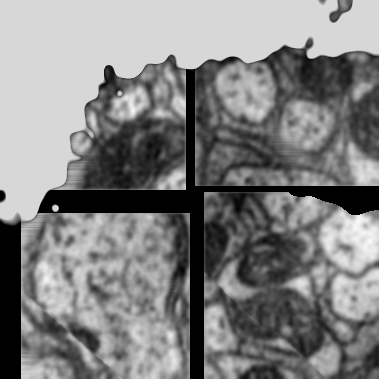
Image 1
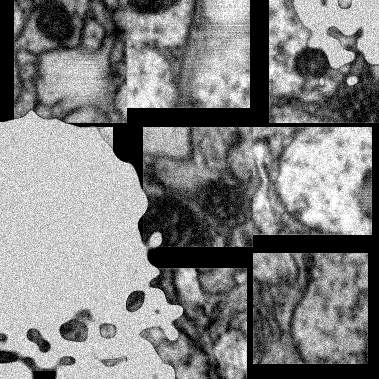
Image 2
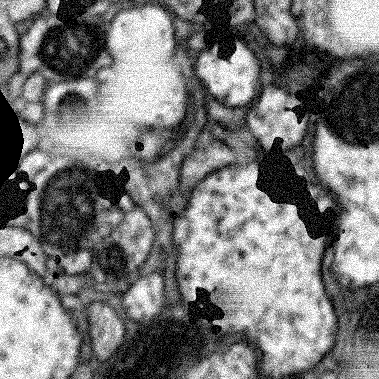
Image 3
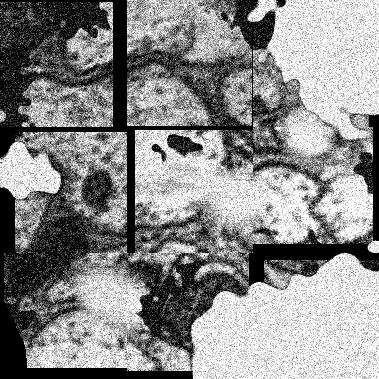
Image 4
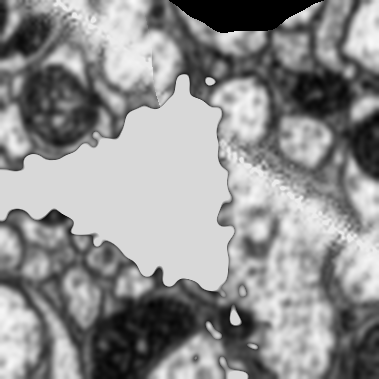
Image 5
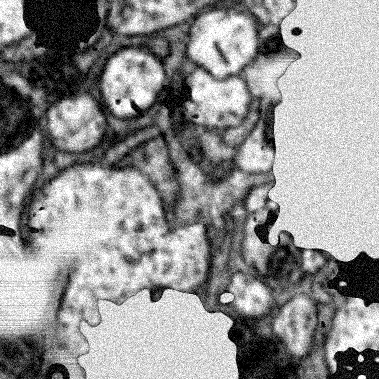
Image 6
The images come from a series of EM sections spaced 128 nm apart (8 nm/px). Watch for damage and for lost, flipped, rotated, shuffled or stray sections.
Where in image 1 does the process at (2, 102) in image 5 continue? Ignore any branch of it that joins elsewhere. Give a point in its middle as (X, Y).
(209, 287)

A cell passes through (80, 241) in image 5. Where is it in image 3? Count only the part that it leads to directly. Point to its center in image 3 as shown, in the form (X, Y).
(78, 263)

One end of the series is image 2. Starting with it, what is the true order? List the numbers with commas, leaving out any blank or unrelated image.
2, 4, 3, 6, 1, 5

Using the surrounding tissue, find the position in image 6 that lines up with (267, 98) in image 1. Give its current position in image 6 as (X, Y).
(111, 95)

